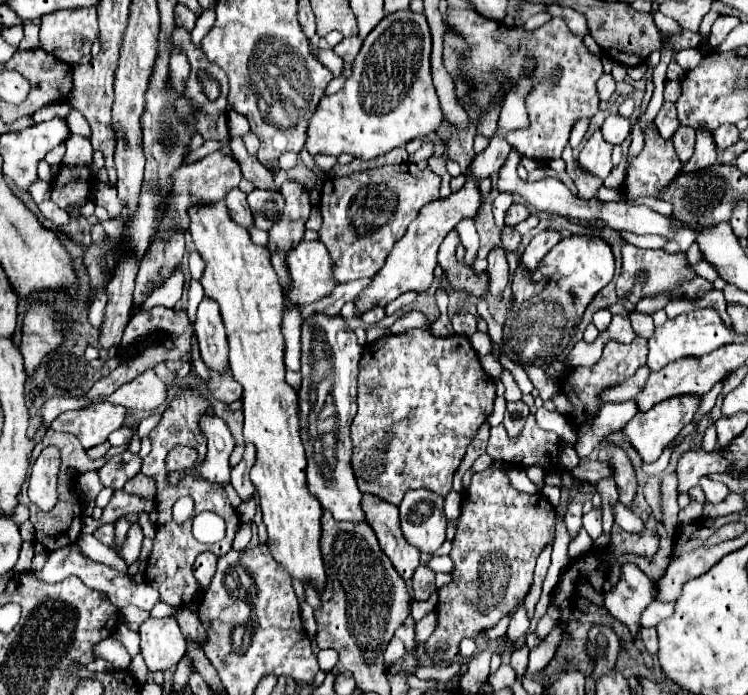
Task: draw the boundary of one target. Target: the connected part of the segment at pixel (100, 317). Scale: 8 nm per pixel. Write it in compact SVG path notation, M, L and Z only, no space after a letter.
M101 288L101 292L97 292L99 296L97 296L97 300L93 302L93 306L89 308L89 324L93 326L93 328L101 328L103 326L103 320L105 320L105 304L107 304L107 294L105 294L105 290Z

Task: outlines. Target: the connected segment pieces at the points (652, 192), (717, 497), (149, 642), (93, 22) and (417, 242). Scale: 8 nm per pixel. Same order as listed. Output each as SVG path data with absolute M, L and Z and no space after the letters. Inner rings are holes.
M655 124L645 128L645 146L643 150L631 160L629 168L627 168L627 178L621 186L621 192L627 200L637 200L641 196L653 196L653 198L661 198L659 194L673 182L673 178L681 172L683 164L677 158L677 152L673 148L671 140L665 140L657 134Z
M703 476L703 478L699 480L699 486L701 486L703 492L705 492L707 504L717 504L717 502L721 502L721 500L729 494L729 488L727 488L727 486L723 486L723 484L719 484L719 482L711 482L707 476Z
M147 618L139 630L141 656L151 672L165 672L185 656L185 638L175 618Z
M89 8L89 10L57 10L51 14L41 16L41 24L39 24L39 46L53 54L55 58L75 66L79 64L79 60L83 56L89 56L91 52L91 44L97 38L97 10Z
M467 180L465 186L459 192L451 194L447 200L435 200L435 202L427 204L417 214L417 218L411 222L405 236L393 246L383 268L373 276L371 284L355 298L355 302L353 302L355 310L359 314L365 314L373 306L385 308L389 302L393 302L395 298L399 298L405 292L429 290L429 286L433 282L433 270L437 266L437 252L439 252L441 242L463 218L475 216L477 208L479 208L479 190L477 190L475 180Z

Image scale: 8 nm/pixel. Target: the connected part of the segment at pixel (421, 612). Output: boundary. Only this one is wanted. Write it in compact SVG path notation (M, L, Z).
M437 592L429 600L425 600L425 602L413 600L411 602L411 618L413 620L421 620L425 614L429 614L435 608L435 604L437 604Z

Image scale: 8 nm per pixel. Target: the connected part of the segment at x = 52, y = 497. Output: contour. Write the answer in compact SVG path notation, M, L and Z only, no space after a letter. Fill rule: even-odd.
M48 446L31 467L27 494L29 500L45 512L49 512L57 504L57 474L60 465L61 456L57 448Z

